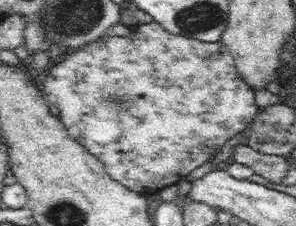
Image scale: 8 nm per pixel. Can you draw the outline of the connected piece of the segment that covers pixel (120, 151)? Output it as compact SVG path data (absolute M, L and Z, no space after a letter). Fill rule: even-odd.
M154 21L130 28L130 32L125 37L104 35L83 48L70 51L60 63L48 69L43 85L42 92L60 110L58 118L66 126L70 137L80 142L88 152L96 156L105 165L105 170L114 181L147 197L159 193L166 186L179 183L193 169L204 165L205 161L211 161L220 151L220 146L224 145L226 141L236 137L238 133L247 132L250 123L254 121L254 117L259 112L254 98L254 90L238 74L233 55L222 40L208 43L176 35L166 31L158 22Z

